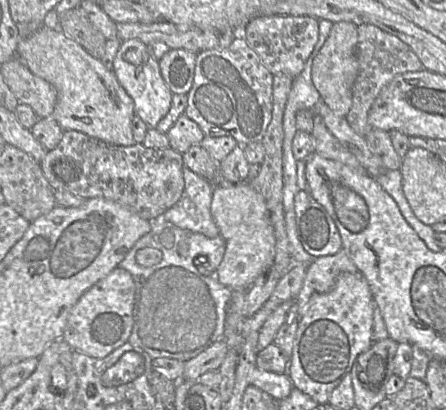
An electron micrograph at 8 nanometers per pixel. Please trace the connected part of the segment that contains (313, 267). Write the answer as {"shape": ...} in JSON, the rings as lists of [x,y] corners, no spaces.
{"shape":[[[344,248],[334,255],[318,257],[308,265],[302,289],[295,299],[301,318],[307,311],[310,299],[314,295],[329,292],[338,276],[344,272],[358,272]]]}

